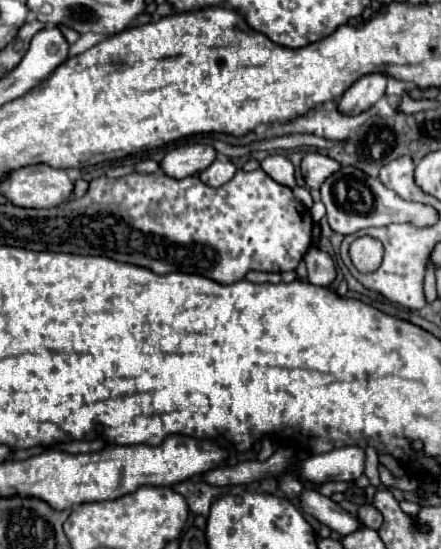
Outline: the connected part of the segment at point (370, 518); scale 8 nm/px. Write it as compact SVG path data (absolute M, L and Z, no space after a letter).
M362 505L360 511L358 511L358 517L360 517L360 521L362 521L366 527L370 527L370 529L380 529L382 523L384 523L382 513L380 513L374 505Z

